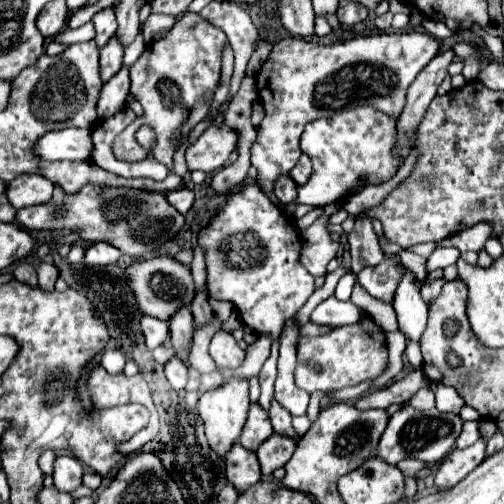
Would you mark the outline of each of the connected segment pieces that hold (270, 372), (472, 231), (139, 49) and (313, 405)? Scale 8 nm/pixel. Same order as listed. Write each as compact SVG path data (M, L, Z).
M278 340L272 343L270 356L259 373L261 393L258 402L265 411L268 411L274 394L279 347L280 345Z
M479 222L463 232L453 234L453 236L439 242L437 248L455 247L459 248L459 252L465 252L465 250L479 252L491 234L493 234L493 226L489 222Z
M139 29L137 38L124 51L123 65L129 67L130 63L136 62L139 56L144 52L145 48L146 44L143 40L141 30Z
M313 392L310 395L310 402L307 409L307 416L311 423L313 423L320 412L320 399L326 394L327 392Z

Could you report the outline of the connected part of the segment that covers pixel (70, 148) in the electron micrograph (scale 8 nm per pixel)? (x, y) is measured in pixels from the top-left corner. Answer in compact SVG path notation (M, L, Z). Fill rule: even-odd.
M65 128L65 130L59 130L59 132L49 132L35 144L35 152L43 160L87 162L93 154L91 130Z

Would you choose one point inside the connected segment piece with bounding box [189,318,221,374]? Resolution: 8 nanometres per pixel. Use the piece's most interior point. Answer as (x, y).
(199, 358)

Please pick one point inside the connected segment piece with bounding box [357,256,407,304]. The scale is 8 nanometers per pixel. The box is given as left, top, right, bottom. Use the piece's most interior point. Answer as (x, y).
(381, 282)

